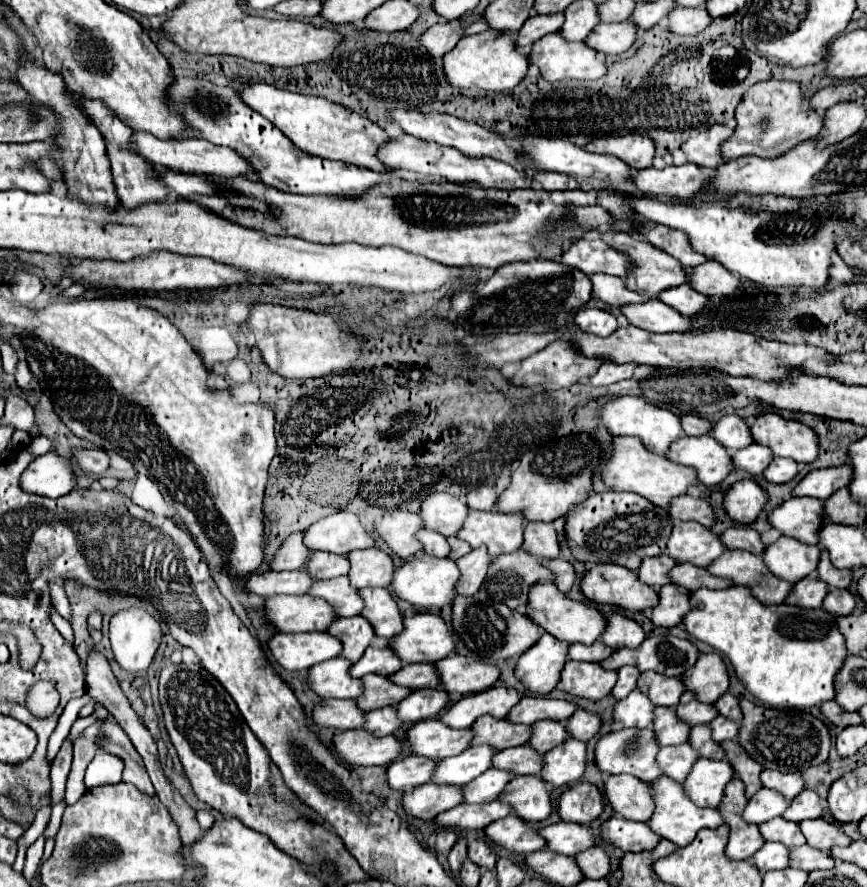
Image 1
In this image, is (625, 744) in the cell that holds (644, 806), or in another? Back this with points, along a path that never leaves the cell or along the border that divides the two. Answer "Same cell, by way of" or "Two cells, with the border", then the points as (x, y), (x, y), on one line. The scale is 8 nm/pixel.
Two cells, with the border (611, 775), (631, 774), (633, 777), (639, 778), (641, 781), (651, 783)

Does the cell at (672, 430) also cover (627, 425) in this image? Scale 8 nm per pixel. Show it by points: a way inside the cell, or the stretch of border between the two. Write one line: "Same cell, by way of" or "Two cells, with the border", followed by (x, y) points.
Same cell, by way of (649, 425)

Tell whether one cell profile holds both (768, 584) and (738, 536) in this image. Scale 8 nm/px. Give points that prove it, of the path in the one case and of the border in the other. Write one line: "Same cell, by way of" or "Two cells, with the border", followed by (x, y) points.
Two cells, with the border (727, 549), (747, 550), (752, 554), (757, 554), (758, 556), (761, 556)

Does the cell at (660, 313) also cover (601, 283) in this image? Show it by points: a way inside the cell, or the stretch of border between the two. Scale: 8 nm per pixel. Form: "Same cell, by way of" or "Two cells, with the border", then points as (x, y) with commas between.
Two cells, with the border (619, 307), (623, 306), (624, 304), (642, 303), (644, 300)

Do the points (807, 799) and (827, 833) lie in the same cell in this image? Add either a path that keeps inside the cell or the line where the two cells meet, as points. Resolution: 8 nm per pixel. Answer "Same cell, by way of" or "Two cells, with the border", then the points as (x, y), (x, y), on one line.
Two cells, with the border (799, 823), (803, 822), (804, 820), (822, 818)

